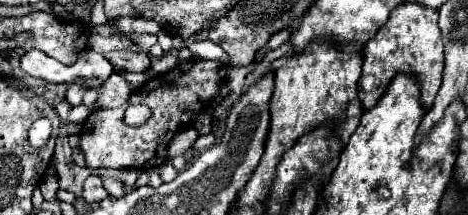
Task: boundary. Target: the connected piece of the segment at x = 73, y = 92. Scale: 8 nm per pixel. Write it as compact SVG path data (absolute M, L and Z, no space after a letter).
M71 83L71 85L67 85L65 99L67 99L71 105L79 105L79 103L81 103L81 97L83 97L83 93L85 93L85 87Z

